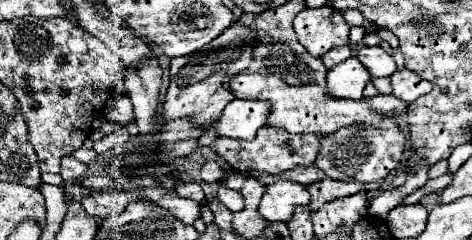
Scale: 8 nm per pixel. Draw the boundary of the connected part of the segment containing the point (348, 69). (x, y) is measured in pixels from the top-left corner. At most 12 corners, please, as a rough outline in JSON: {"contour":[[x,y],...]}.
{"contour":[[357,57],[327,71],[325,93],[361,99],[369,79]]}

